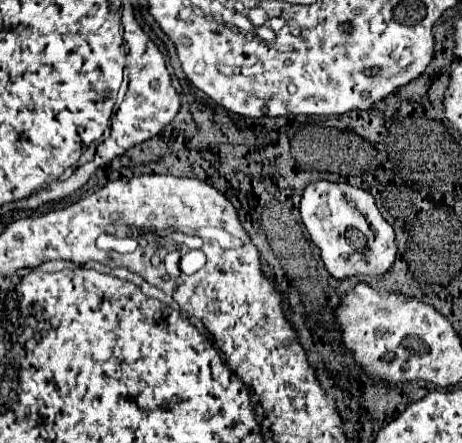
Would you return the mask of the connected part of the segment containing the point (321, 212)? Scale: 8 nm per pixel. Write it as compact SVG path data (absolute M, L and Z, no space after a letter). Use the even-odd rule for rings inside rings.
M314 180L308 182L302 194L300 202L300 214L302 222L310 232L312 242L320 248L320 256L328 268L328 272L342 280L354 274L368 274L368 276L380 276L384 274L396 256L396 244L394 244L394 230L392 226L382 218L376 200L370 192L350 186L346 182L328 182L328 180ZM358 228L364 238L366 246L362 250L354 250L354 246L346 240L346 230Z

